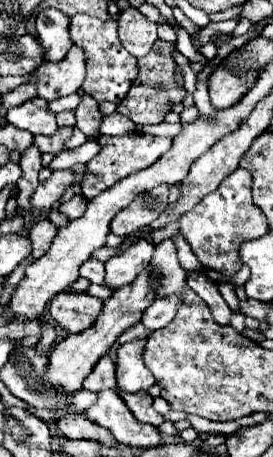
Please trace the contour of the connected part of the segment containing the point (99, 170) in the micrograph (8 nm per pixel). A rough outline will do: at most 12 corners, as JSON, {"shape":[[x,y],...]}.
{"shape":[[100,135],[86,165],[86,199],[150,167],[172,137]]}

